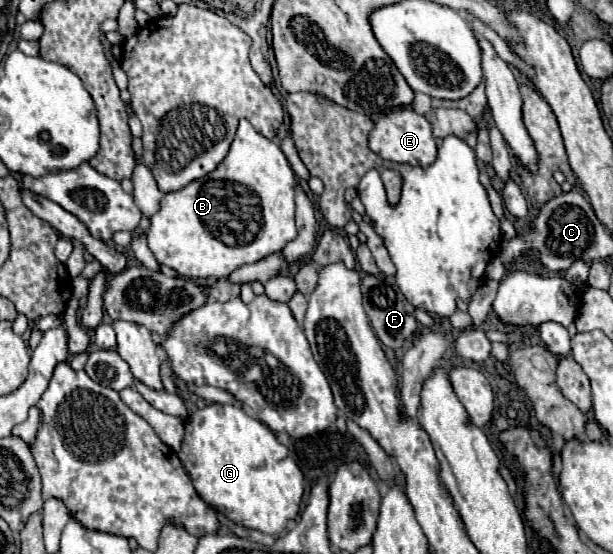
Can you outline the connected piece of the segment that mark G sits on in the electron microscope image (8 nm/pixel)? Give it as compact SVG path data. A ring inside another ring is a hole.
M207 404L185 422L185 436L177 452L197 494L233 522L263 534L279 534L299 512L303 473L289 460L289 450L275 438L267 424L251 418L233 404ZM285 490L285 492L261 492Z

